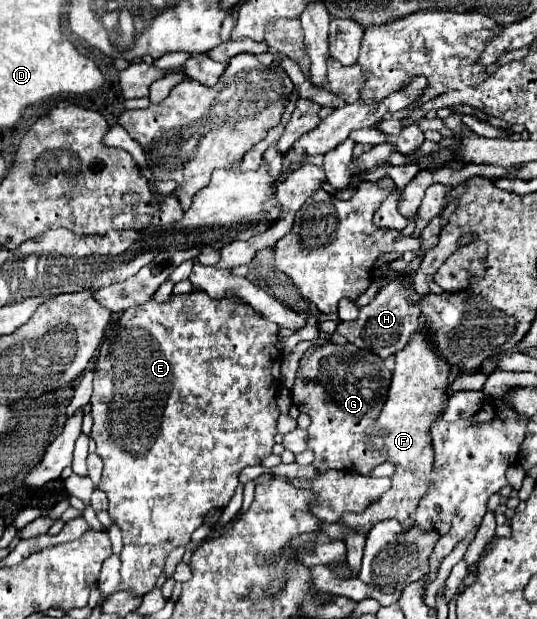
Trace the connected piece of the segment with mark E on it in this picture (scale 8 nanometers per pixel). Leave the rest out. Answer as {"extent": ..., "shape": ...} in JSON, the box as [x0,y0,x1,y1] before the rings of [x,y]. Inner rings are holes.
{"extent":[91,290,281,594],"shape":[[[193,290],[191,294],[171,294],[167,302],[157,302],[157,300],[147,300],[141,306],[133,306],[121,314],[117,320],[117,330],[111,330],[103,344],[99,346],[99,356],[95,362],[95,380],[93,380],[93,396],[91,396],[91,416],[93,416],[93,440],[97,444],[97,454],[101,456],[105,468],[103,476],[99,482],[99,488],[107,494],[109,498],[109,514],[111,518],[119,524],[123,532],[123,552],[121,552],[121,584],[119,590],[129,590],[133,594],[147,594],[149,590],[155,588],[161,572],[163,572],[163,562],[167,554],[175,546],[189,544],[193,530],[197,530],[203,524],[203,516],[209,510],[225,508],[227,502],[231,500],[235,488],[237,488],[237,478],[239,472],[245,466],[259,464],[265,456],[271,454],[273,448],[273,436],[277,434],[277,404],[275,404],[275,394],[281,384],[279,380],[279,362],[281,362],[281,352],[275,348],[277,342],[277,330],[273,322],[267,322],[265,318],[259,318],[251,306],[243,302],[233,302],[229,298],[213,300],[203,290]]]}

